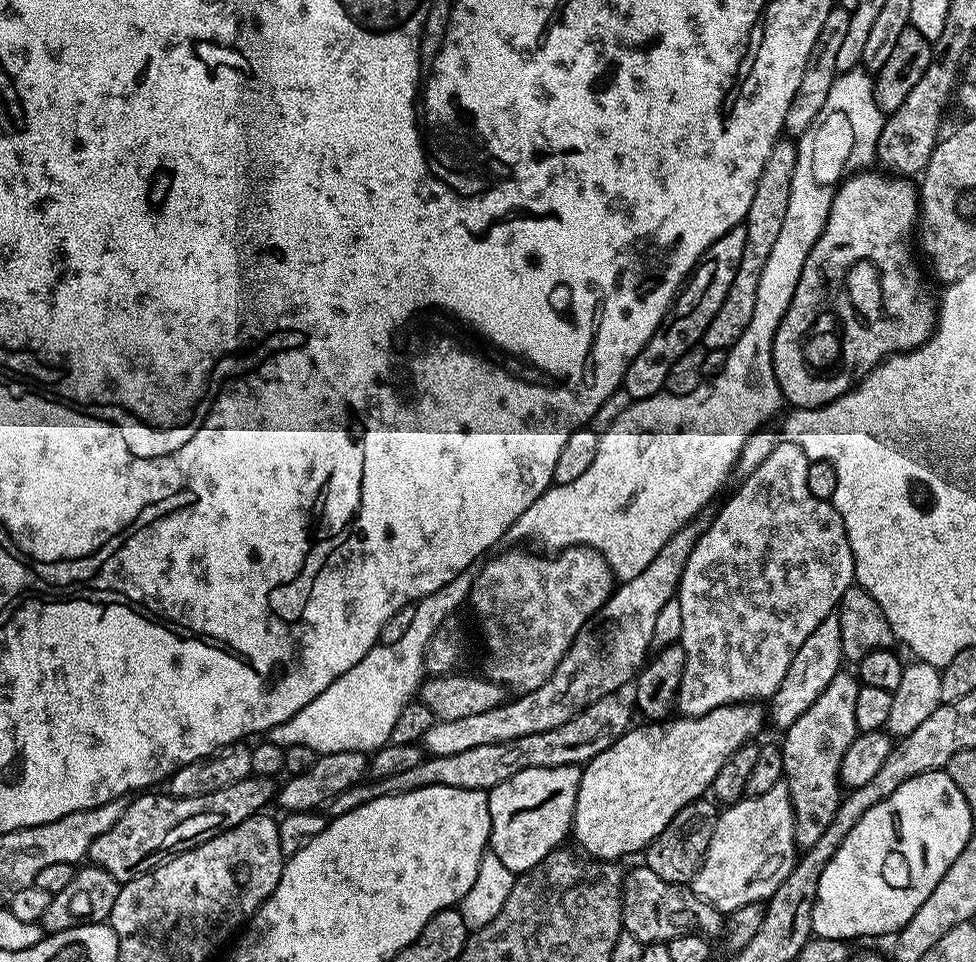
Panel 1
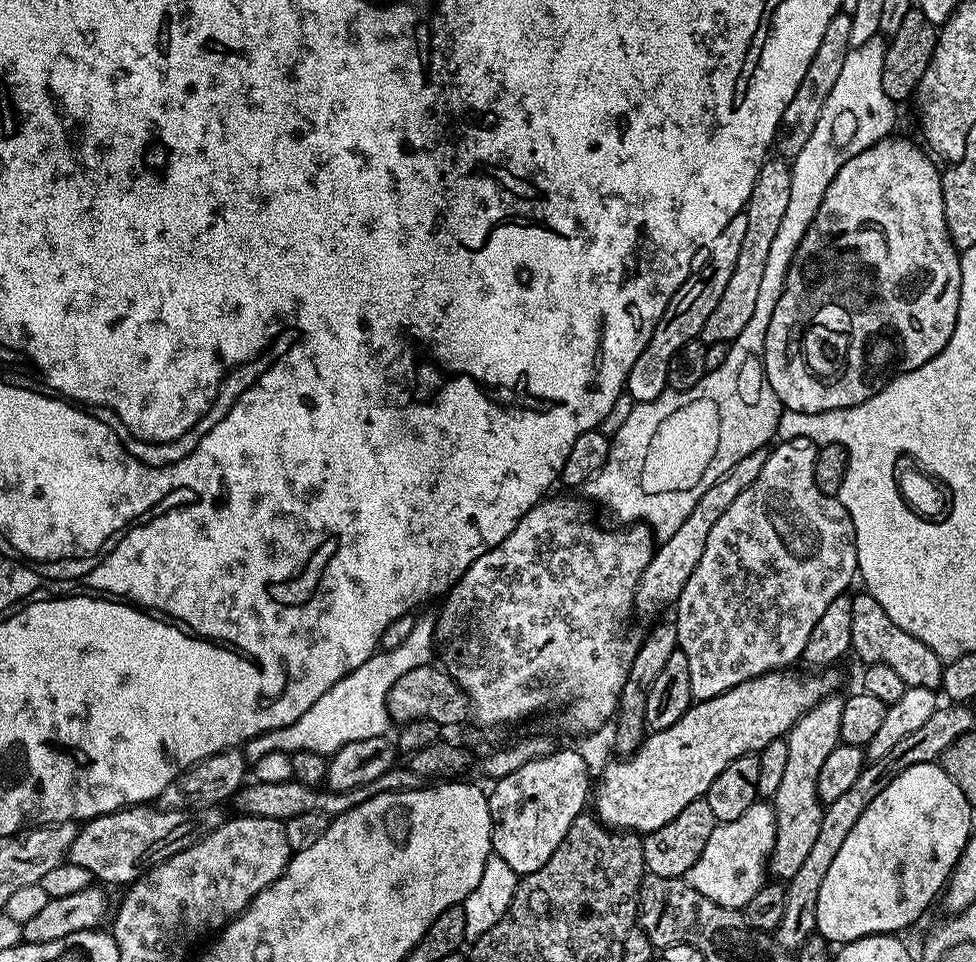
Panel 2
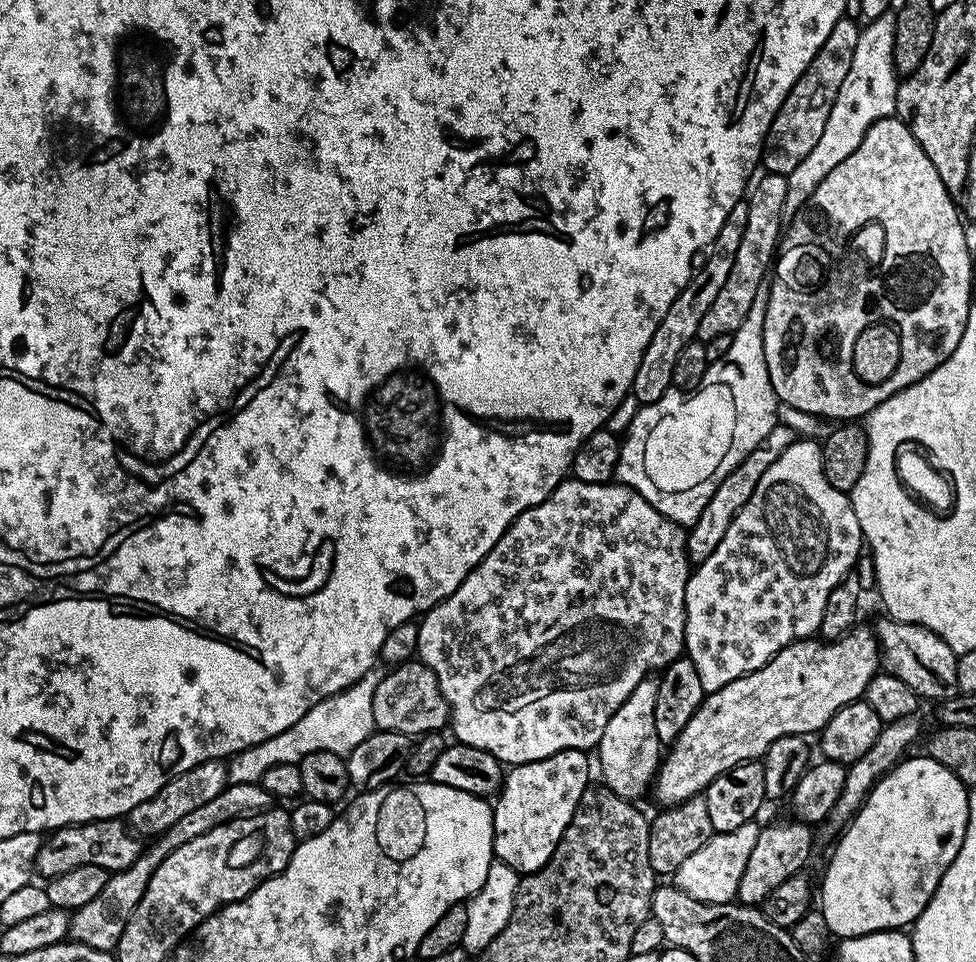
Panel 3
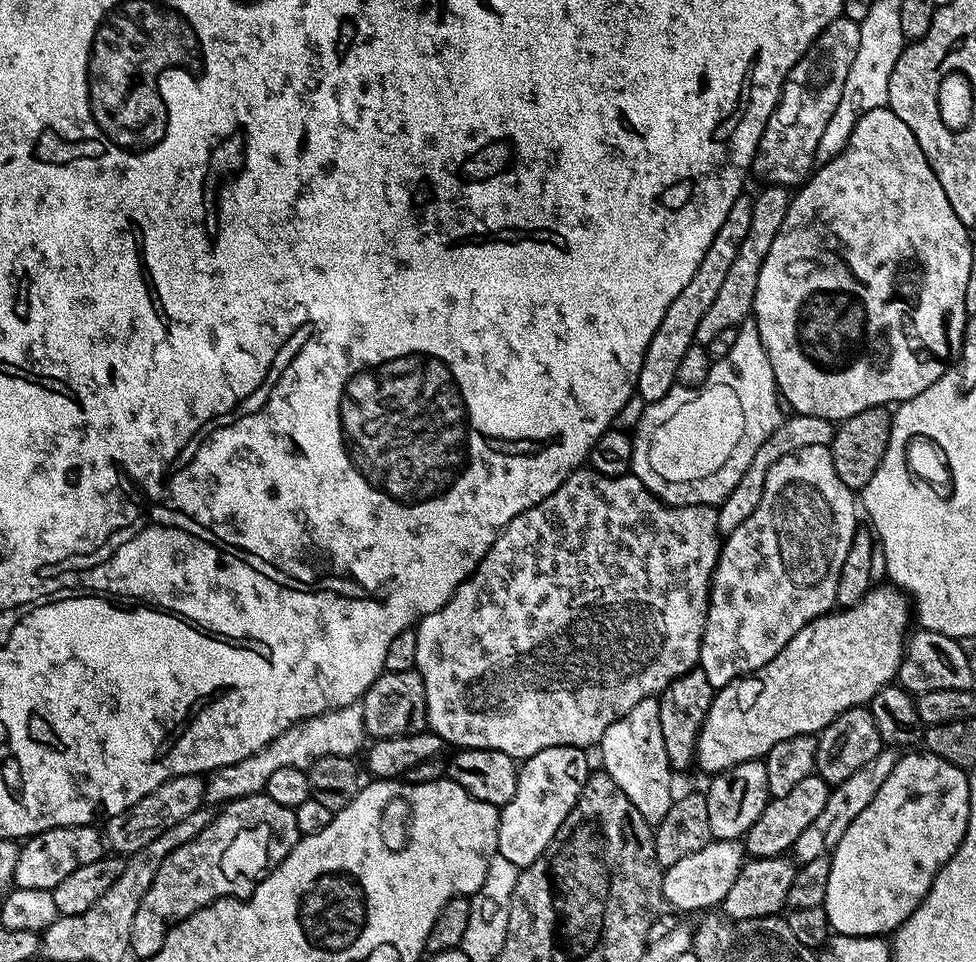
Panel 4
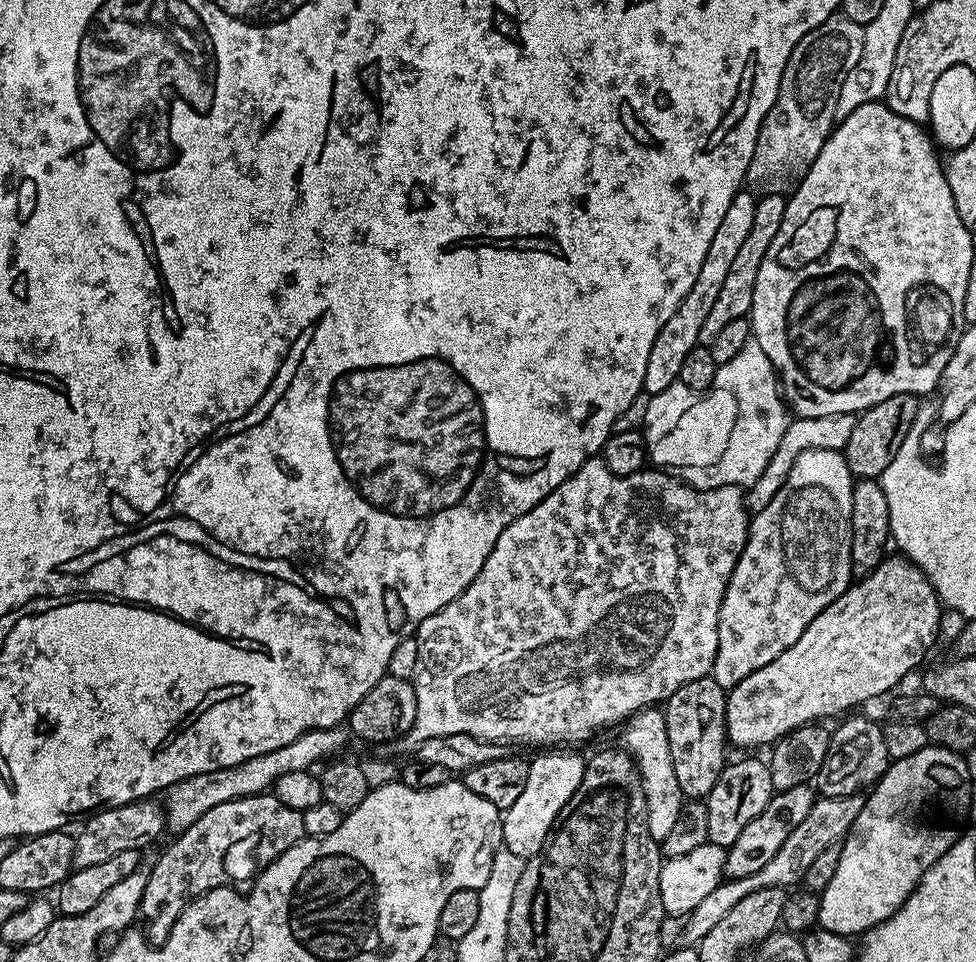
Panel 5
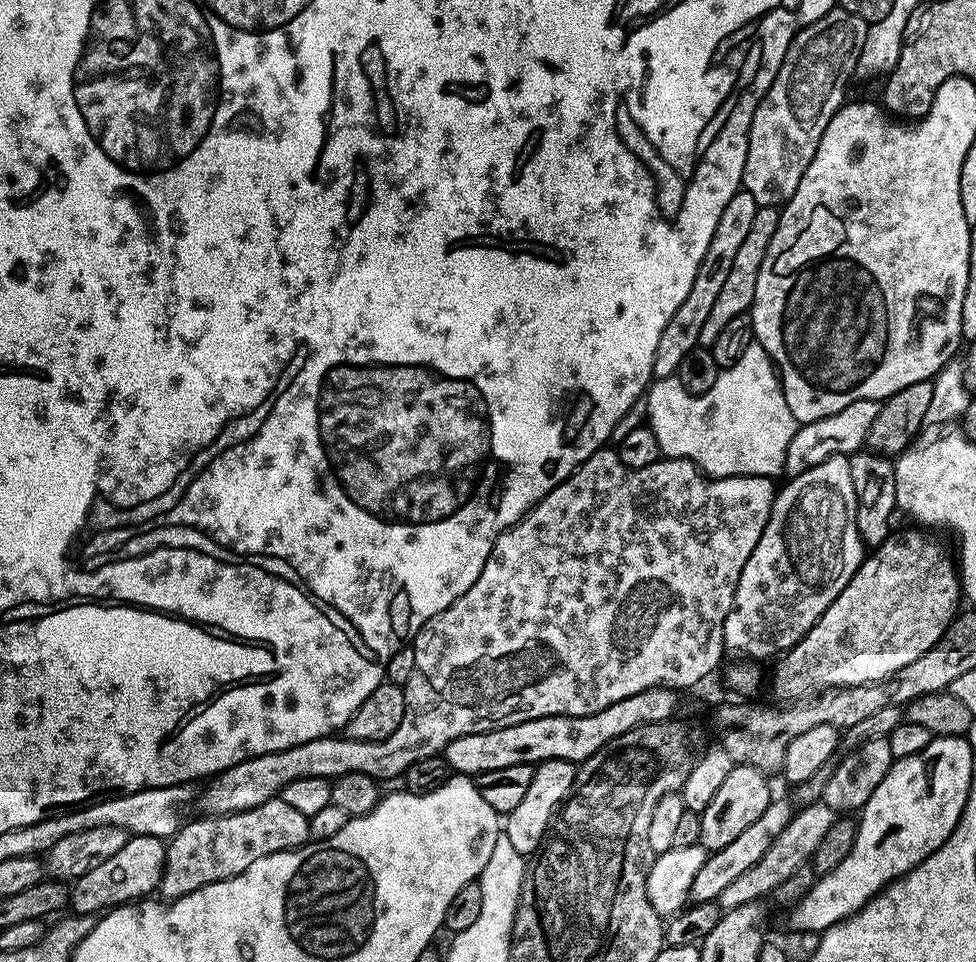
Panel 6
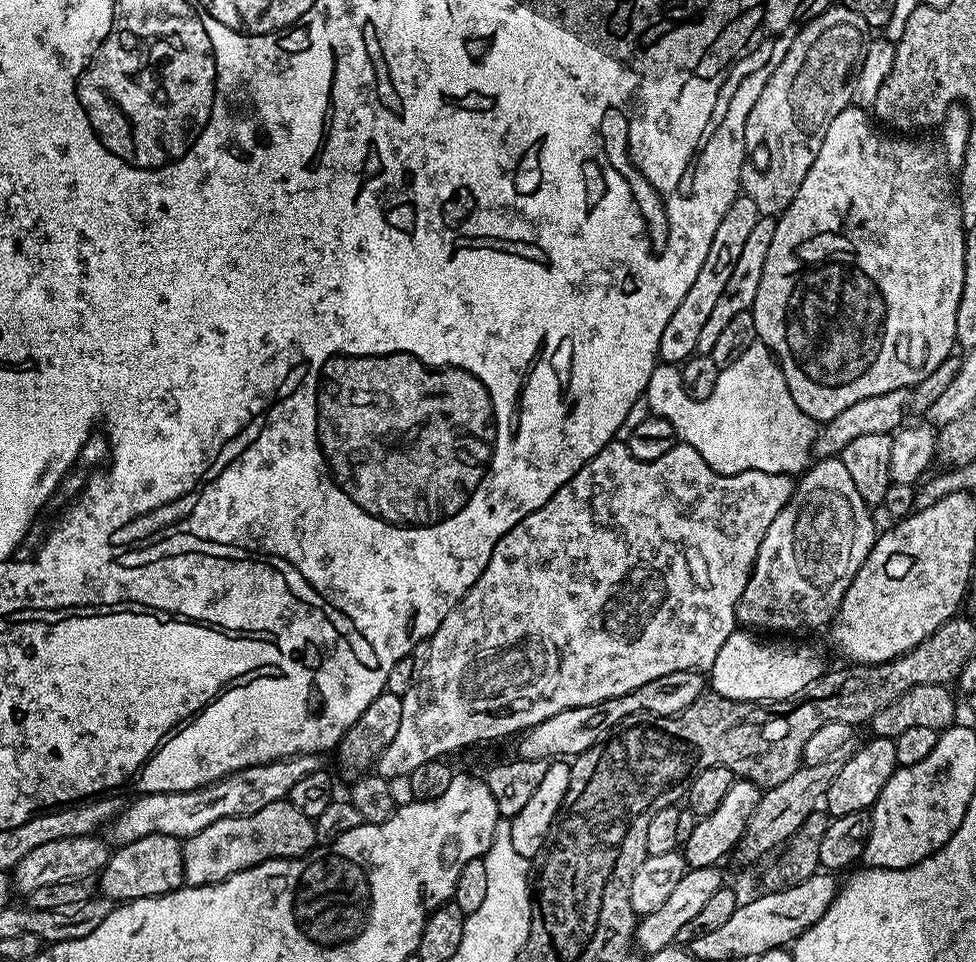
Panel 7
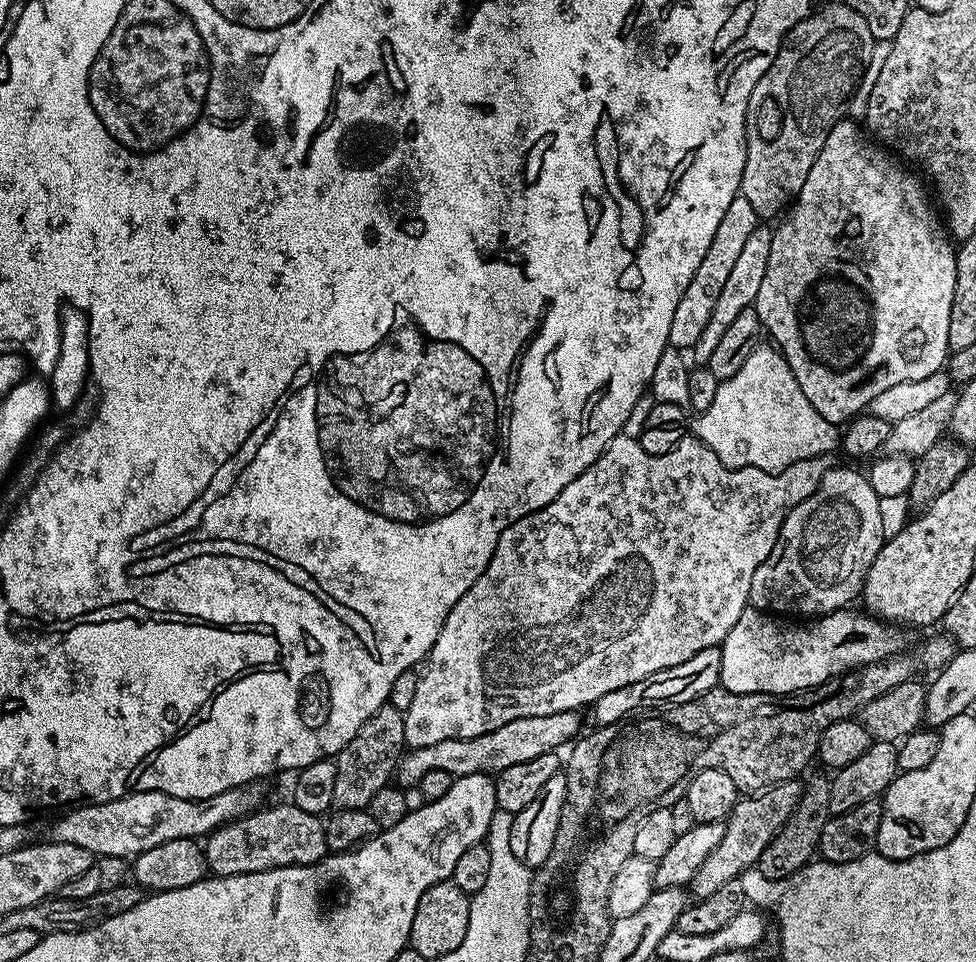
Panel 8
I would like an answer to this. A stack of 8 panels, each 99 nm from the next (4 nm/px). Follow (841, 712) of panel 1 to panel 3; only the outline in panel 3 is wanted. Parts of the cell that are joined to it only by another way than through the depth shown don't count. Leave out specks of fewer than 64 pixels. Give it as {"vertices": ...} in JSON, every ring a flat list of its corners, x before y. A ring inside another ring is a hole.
{"vertices":[[795,818,780,820,777,824,767,825,765,823,758,834,758,842,754,846,753,852,750,853,750,859,746,862,746,870,742,870,742,882,738,884,736,900,749,906,763,905,764,899,771,896,774,890,778,890,778,886,782,886,782,882,786,882,786,878,801,871,805,867,804,863,807,862,808,855,812,852,812,832,813,829,809,825]]}

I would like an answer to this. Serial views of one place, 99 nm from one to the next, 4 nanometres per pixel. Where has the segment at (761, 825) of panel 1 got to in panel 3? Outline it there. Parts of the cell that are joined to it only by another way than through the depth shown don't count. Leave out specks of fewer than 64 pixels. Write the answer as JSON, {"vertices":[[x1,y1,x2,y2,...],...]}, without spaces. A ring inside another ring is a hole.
{"vertices":[[753,822,738,826,733,832,718,832,709,838,706,846,695,854,690,854,682,866,674,874,677,888,690,894,690,898,698,898,698,902,707,904,730,904,736,900,738,884,742,882,742,870,746,870,746,862,758,842,761,825]]}

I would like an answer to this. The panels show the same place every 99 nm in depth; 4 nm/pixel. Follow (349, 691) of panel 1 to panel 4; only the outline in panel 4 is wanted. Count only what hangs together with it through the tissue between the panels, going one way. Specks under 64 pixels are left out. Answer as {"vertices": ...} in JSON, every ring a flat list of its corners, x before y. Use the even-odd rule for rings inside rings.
{"vertices":[[359,702,350,706,342,706,338,710,330,710,326,714,312,716,309,720,299,720,290,726,274,742,262,746,250,758,242,758,242,762,234,762,230,766,217,768,207,777,204,786,204,799,209,805,223,806,232,800,259,796,263,793,267,780,277,770,286,766,308,769,318,758,323,756,355,757,356,751,363,749,366,744,366,733,362,722,362,706]]}

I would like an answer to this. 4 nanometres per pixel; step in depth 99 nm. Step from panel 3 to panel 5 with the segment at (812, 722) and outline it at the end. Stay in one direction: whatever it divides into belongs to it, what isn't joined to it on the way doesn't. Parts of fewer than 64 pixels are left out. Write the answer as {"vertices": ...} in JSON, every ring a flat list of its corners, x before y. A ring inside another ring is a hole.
{"vertices":[[885,558,878,567,868,576,861,576,855,582,849,583,848,589,839,596,834,602,830,602,830,606,826,606,826,610,822,610,822,614,818,614,818,618,814,618,814,622,810,622,810,626,806,626,806,630,802,630,802,638,798,638,798,642,794,642,794,646,790,646,782,654,778,654,778,658,774,658,774,662,770,662,766,666,762,666,758,670,754,670,754,674,750,674,742,682,735,684,727,693,728,705,726,706,725,726,728,727,728,744,734,746,737,744,740,748,760,748,771,746,777,740,788,732,792,732,796,728,812,721,820,722,825,718,823,716,836,716,847,713,849,710,856,710,859,704,864,704,867,700,872,700,875,696,880,696,883,692,888,692,907,672,912,672,916,667,919,669,925,663,924,655,932,648,932,643,936,640,936,631,940,628,940,612,942,613,942,605,940,599,936,596,934,586,928,580,928,575,912,563,907,558,899,558,900,560,892,560]]}

